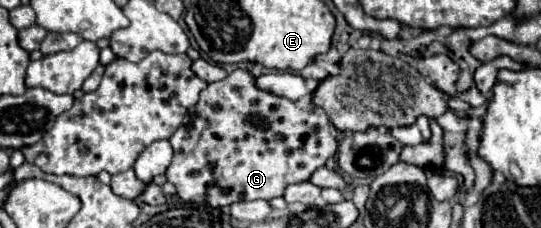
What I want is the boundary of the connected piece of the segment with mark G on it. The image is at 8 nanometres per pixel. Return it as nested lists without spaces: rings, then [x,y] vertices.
[[[235,70],[231,72],[225,80],[219,80],[219,82],[213,82],[209,84],[203,92],[201,92],[201,98],[199,102],[189,108],[189,112],[185,114],[185,120],[183,124],[179,126],[179,130],[169,138],[171,146],[173,146],[173,162],[169,164],[165,176],[167,180],[177,188],[177,194],[185,200],[185,202],[191,202],[191,204],[209,204],[213,208],[221,208],[221,206],[229,206],[233,202],[243,202],[243,200],[271,200],[275,196],[283,196],[283,190],[293,184],[293,182],[305,182],[309,180],[309,176],[321,168],[327,158],[335,156],[337,152],[337,140],[333,136],[333,124],[329,122],[327,114],[323,108],[315,106],[311,100],[303,98],[303,100],[297,100],[297,102],[291,102],[287,98],[281,98],[281,96],[275,96],[275,94],[269,94],[269,92],[263,92],[255,86],[255,78],[247,72],[247,70]]]

